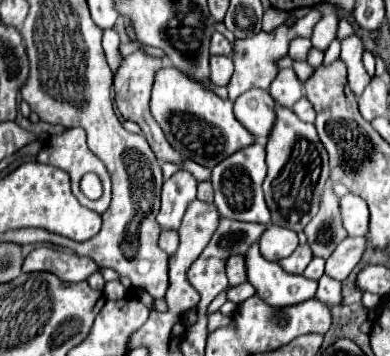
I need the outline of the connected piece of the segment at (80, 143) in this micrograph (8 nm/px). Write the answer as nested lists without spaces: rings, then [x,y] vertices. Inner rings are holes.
[[[71,128],[59,135],[52,135],[51,139],[49,139],[39,151],[36,161],[39,163],[47,163],[47,165],[53,165],[53,167],[59,167],[59,169],[67,171],[69,177],[71,177],[71,191],[73,191],[73,195],[77,197],[77,201],[79,201],[83,207],[89,207],[89,209],[93,209],[93,211],[97,211],[97,213],[105,213],[105,211],[107,211],[109,201],[111,201],[111,179],[109,179],[109,173],[107,173],[105,165],[89,151],[86,133],[83,129]],[[89,171],[97,173],[99,179],[101,179],[101,183],[103,183],[103,195],[101,195],[99,201],[89,201],[89,199],[79,191],[79,181],[81,181],[81,177],[83,177],[85,173],[89,173]]]

